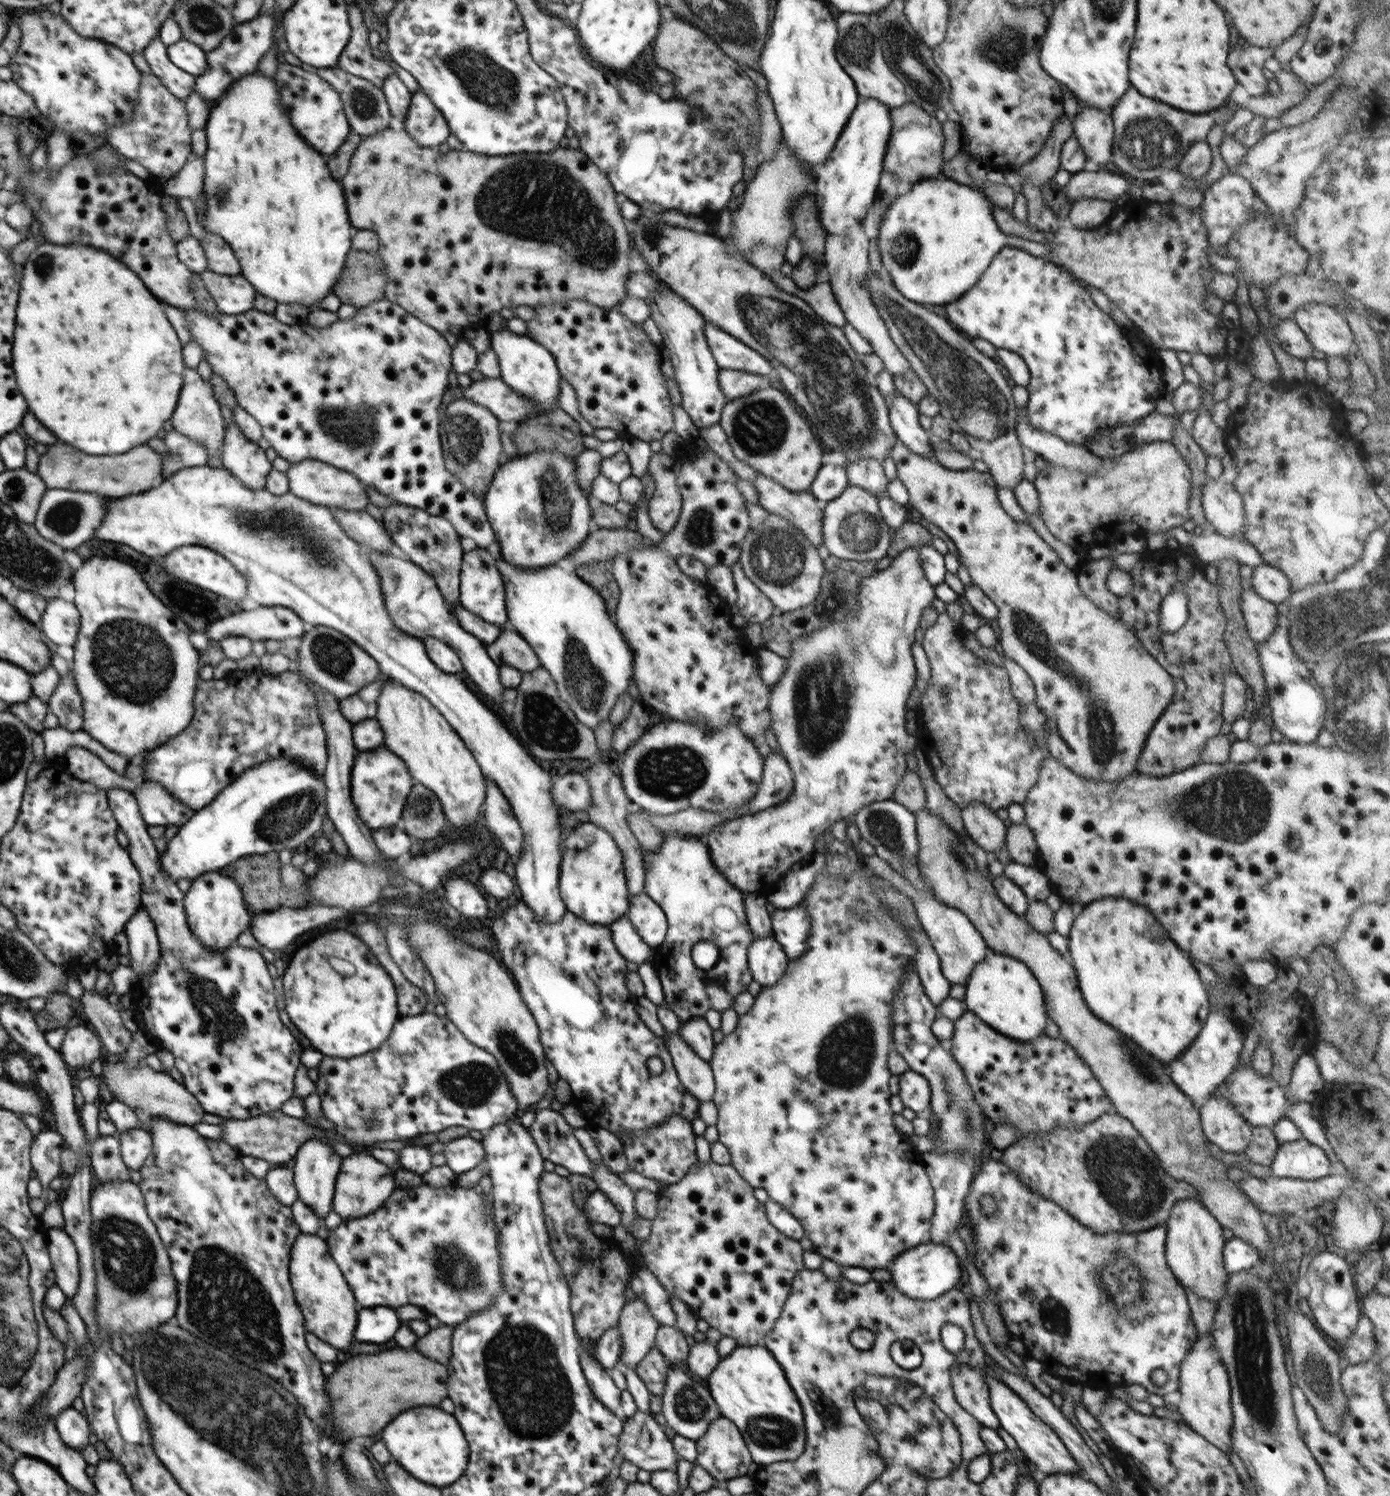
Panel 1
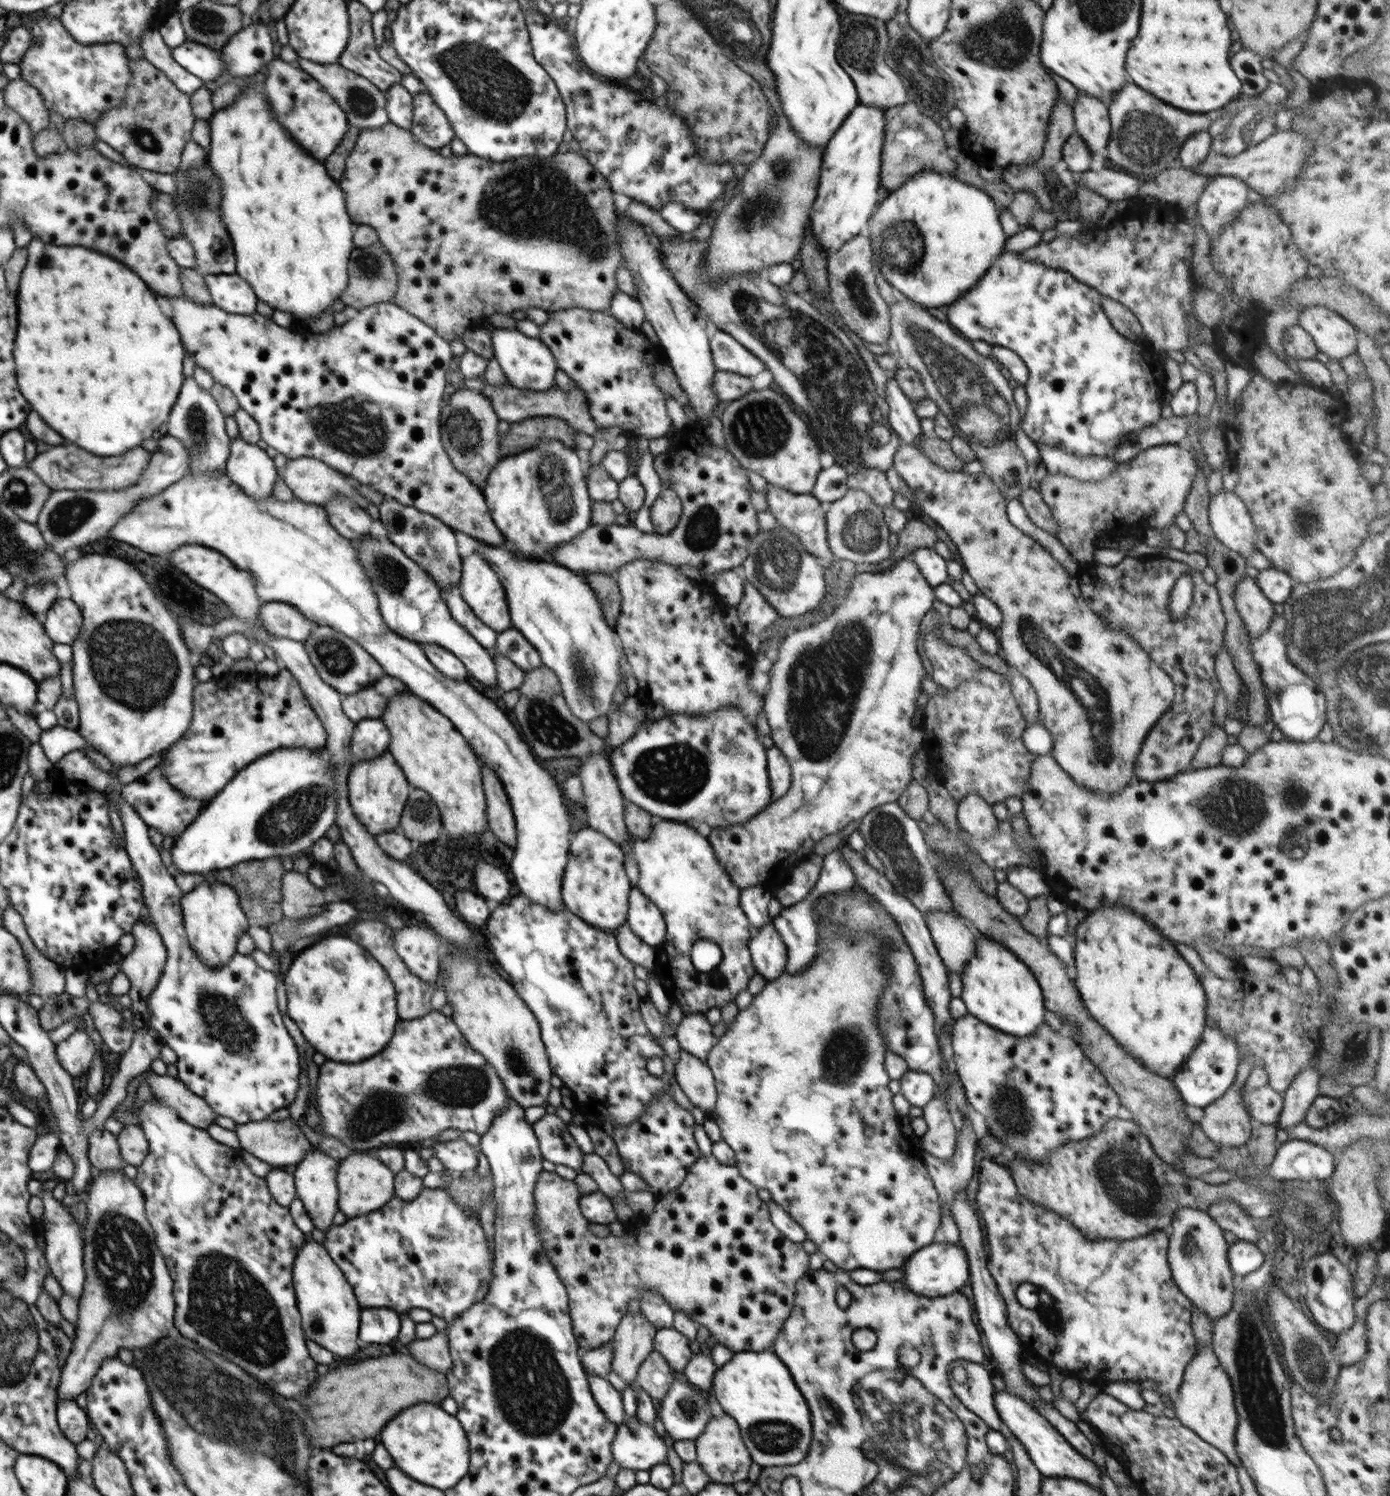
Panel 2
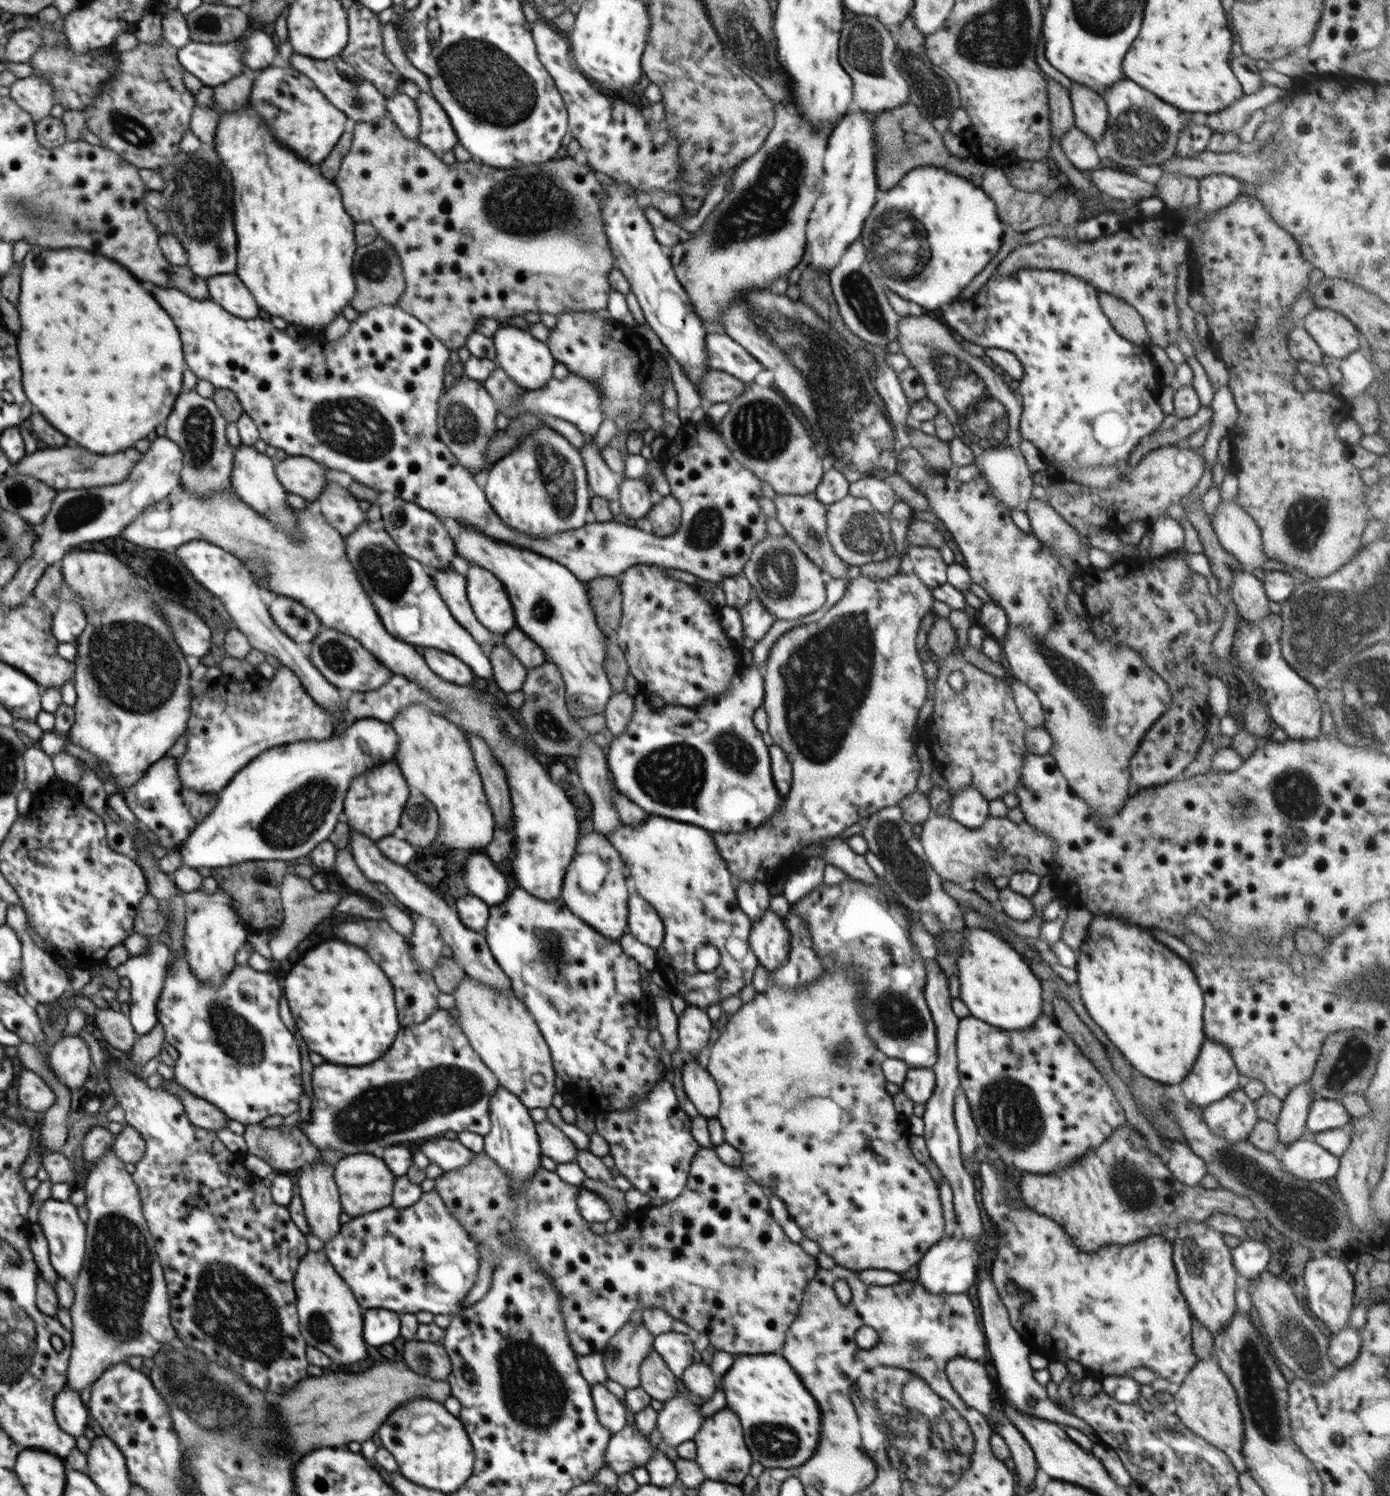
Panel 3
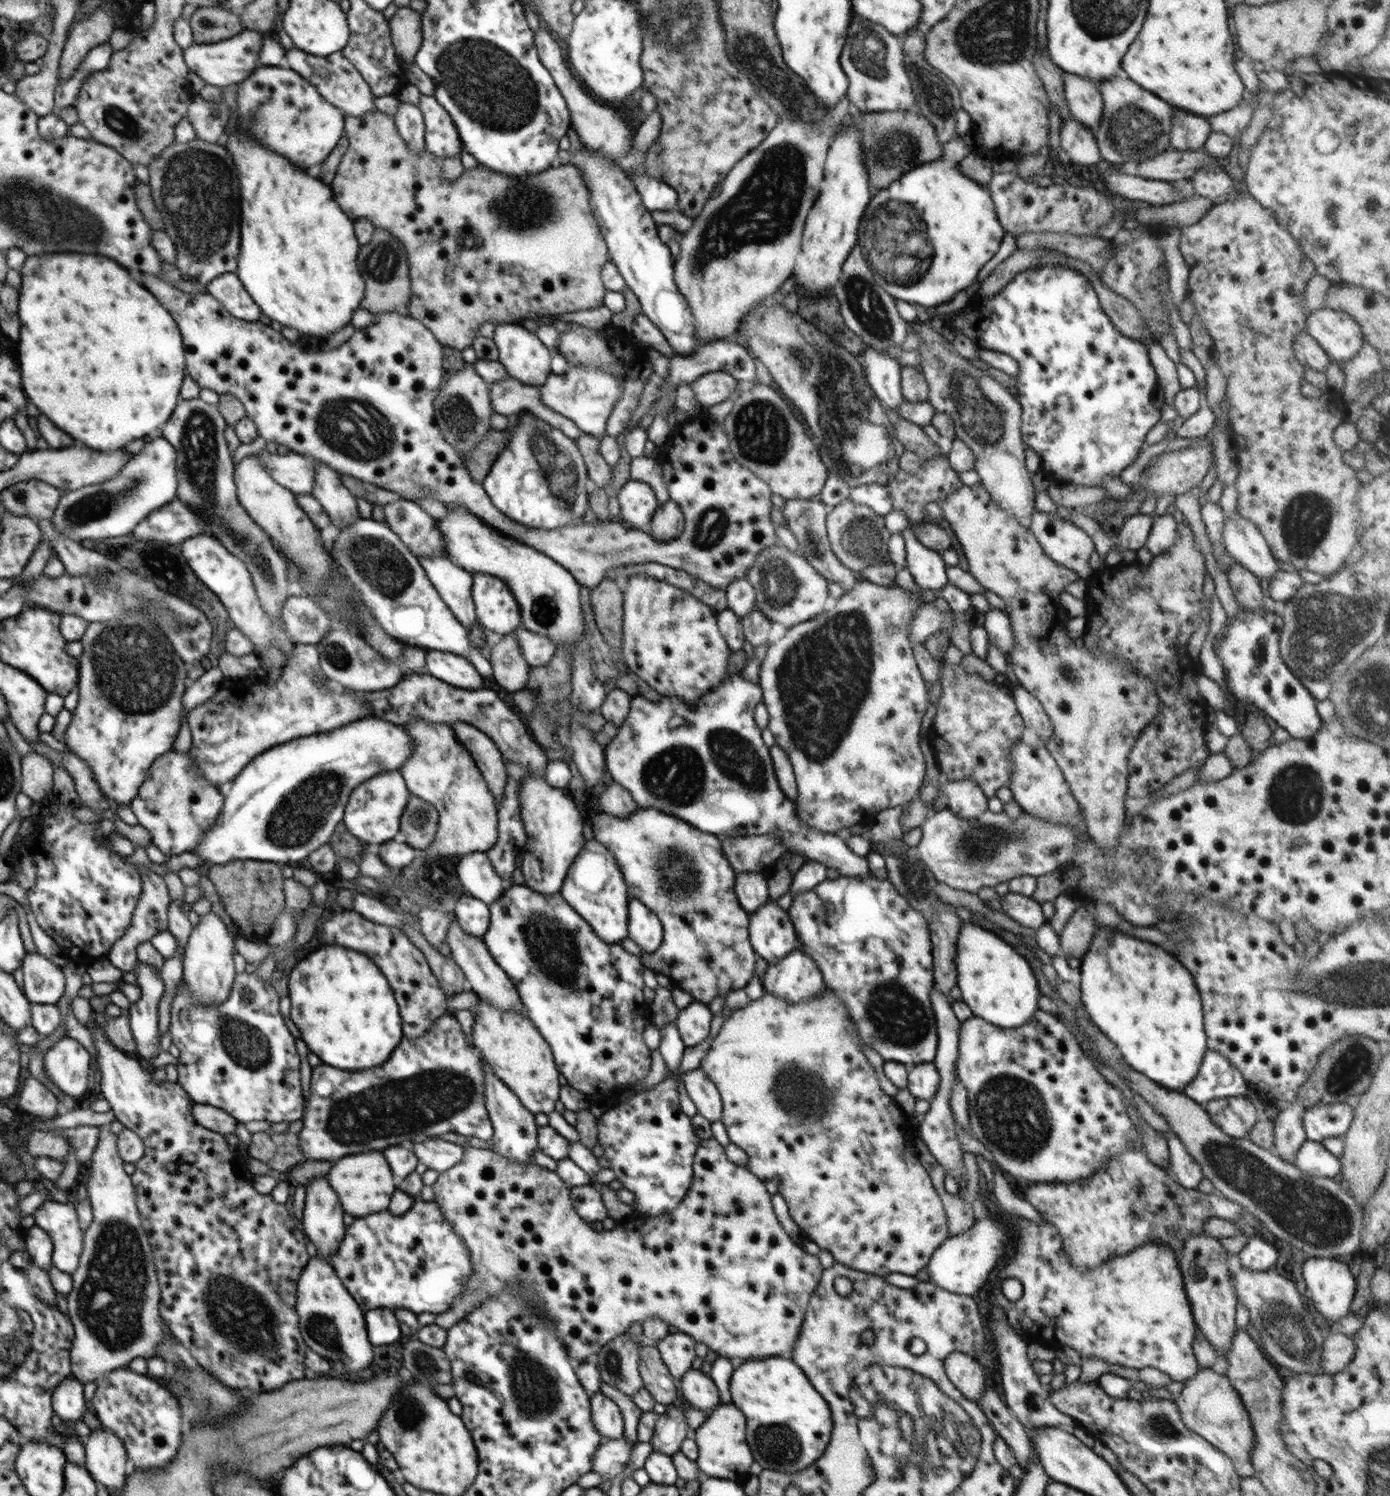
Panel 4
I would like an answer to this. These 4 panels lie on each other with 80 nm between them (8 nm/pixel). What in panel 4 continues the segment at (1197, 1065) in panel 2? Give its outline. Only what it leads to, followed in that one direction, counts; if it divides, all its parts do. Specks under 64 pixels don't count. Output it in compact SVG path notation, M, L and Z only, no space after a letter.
M1208 1048L1196 1078L1182 1092L1200 1104L1228 1096L1246 1095L1249 1087L1242 1073L1226 1057Z

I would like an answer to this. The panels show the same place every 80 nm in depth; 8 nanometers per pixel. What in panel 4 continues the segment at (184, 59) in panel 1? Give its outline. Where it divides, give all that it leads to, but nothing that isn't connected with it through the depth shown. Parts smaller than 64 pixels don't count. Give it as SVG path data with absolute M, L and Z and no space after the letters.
M244 30L240 34L215 42L196 44L183 49L183 57L190 71L195 72L207 85L226 87L246 80L258 67L263 35L259 31Z

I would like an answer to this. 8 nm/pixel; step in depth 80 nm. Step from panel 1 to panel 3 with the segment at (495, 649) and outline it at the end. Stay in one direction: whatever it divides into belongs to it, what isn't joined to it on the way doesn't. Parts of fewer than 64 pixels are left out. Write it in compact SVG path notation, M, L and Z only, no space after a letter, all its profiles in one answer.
M517 626L504 634L503 643L527 669L543 665L547 661L545 650Z

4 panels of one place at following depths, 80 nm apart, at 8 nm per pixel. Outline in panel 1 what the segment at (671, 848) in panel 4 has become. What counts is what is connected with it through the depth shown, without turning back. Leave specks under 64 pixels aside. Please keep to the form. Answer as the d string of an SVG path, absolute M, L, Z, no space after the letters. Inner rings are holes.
M666 834L659 849L655 851L642 849L645 868L644 893L660 906L667 918L665 941L656 947L651 959L663 986L665 998L663 1006L673 1010L681 1024L692 1017L703 1017L708 1010L722 1012L729 1009L733 1006L735 998L741 992L746 992L753 981L752 973L748 968L747 952L756 936L749 927L744 908L745 892L728 882L728 879L716 868L707 844L703 844L699 838ZM700 941L716 943L719 948L718 963L711 971L696 967L692 961L692 947Z

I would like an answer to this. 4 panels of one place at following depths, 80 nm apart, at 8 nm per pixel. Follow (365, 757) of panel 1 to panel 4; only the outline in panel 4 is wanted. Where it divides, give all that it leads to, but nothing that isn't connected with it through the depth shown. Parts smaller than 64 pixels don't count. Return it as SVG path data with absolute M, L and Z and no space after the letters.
M400 771L381 772L357 786L350 793L342 822L349 834L359 838L364 843L380 845L383 842L388 842L398 834L400 816L402 816L411 796Z

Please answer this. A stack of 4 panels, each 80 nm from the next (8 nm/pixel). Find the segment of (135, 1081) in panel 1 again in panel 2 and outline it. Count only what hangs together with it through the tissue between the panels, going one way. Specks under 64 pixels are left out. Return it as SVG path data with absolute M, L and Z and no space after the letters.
M150 1072L142 1082L147 1082L152 1088L153 1098L150 1099L174 1107L184 1122L206 1129L217 1120L217 1112L203 1098L188 1090L187 1085L178 1078Z

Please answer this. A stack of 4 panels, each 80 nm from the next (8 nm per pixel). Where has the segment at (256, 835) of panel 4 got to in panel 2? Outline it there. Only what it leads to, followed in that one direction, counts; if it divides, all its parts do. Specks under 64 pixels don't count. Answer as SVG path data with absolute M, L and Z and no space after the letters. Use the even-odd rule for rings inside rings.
M365 719L354 726L350 741L352 764L376 759L388 753L391 734L380 719ZM282 749L266 754L248 764L224 788L207 803L196 821L188 826L180 837L174 839L172 860L181 873L214 872L230 868L248 860L264 860L272 857L296 857L326 837L335 824L337 811L337 784L328 772L324 752L304 749Z

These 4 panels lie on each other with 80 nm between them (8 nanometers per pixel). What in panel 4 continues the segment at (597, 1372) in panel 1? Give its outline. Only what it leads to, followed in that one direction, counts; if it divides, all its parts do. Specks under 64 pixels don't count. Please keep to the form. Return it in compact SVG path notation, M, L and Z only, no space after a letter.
M600 1390L590 1397L591 1417L595 1429L599 1431L602 1440L622 1439L624 1436L624 1421L616 1402L606 1397Z

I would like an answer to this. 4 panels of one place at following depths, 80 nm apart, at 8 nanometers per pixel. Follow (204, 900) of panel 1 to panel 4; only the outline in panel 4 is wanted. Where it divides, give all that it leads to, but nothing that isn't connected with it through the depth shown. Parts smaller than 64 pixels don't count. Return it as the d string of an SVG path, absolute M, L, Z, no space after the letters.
M212 911L204 917L194 918L194 925L185 944L183 954L183 981L187 983L187 989L191 992L193 1000L199 1004L219 1004L224 1002L232 992L232 985L235 981L235 942L242 934L238 931L230 933L226 924Z

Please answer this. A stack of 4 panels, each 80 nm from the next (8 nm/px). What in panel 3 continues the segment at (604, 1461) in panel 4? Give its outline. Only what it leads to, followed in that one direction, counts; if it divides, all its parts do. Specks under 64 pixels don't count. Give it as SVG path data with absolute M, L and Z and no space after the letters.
M626 1425L610 1438L605 1450L605 1466L614 1470L617 1475L624 1474L634 1468L645 1467L653 1452L660 1448L662 1446L652 1447L648 1434L640 1432L636 1426Z

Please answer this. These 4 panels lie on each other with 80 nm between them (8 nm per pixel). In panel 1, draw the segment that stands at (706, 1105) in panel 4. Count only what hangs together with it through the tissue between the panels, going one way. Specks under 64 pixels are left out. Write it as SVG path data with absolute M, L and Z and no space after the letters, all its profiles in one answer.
M667 1032L666 1046L684 1088L700 1102L710 1102L715 1093L715 1078L709 1062L700 1058L677 1032Z

